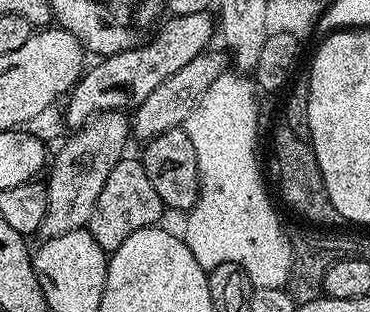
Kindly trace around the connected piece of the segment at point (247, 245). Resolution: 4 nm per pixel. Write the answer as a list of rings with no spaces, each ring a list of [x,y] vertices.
[[[235,70],[222,72],[217,78],[217,82],[213,82],[213,86],[209,86],[209,90],[205,90],[205,94],[199,99],[199,104],[191,112],[191,117],[187,119],[185,131],[189,134],[189,142],[193,142],[193,150],[197,150],[199,197],[195,207],[186,213],[187,233],[185,233],[185,239],[189,250],[193,254],[193,258],[197,258],[197,262],[205,269],[210,270],[221,266],[225,262],[233,262],[237,266],[241,266],[241,270],[245,270],[245,274],[251,276],[251,283],[254,287],[273,286],[274,288],[286,288],[287,279],[291,273],[291,237],[288,229],[286,227],[283,229],[283,224],[279,221],[279,216],[275,213],[274,206],[271,205],[271,196],[267,193],[266,186],[263,185],[263,172],[259,169],[259,104],[255,101],[255,92],[257,93],[256,85],[246,75],[240,74]]]

